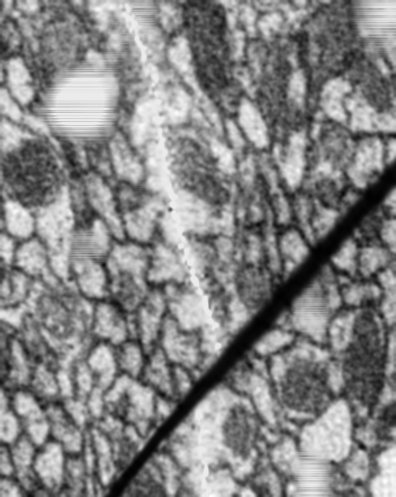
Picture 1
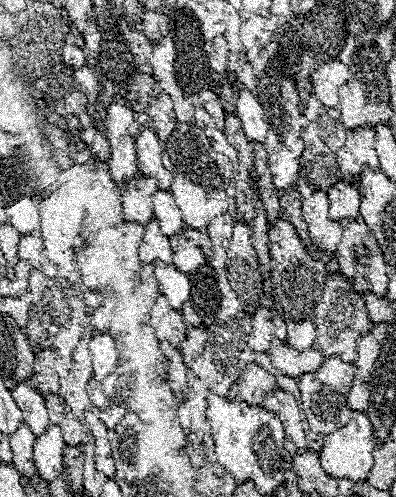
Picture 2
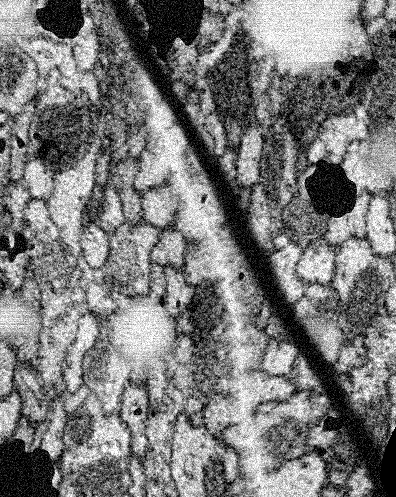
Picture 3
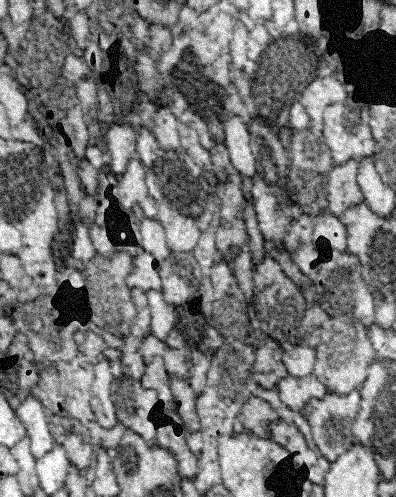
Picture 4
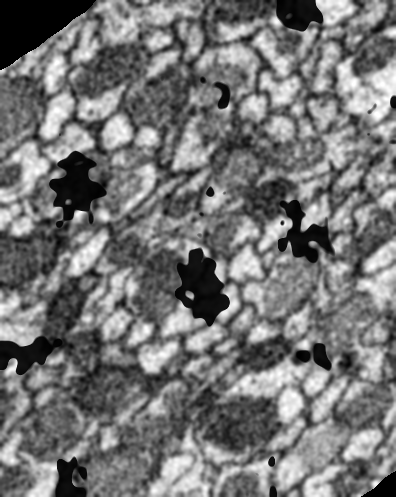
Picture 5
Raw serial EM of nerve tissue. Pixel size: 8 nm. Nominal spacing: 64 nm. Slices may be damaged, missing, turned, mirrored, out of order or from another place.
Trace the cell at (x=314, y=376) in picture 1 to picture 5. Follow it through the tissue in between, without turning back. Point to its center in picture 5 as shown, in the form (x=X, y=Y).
(x=284, y=50)

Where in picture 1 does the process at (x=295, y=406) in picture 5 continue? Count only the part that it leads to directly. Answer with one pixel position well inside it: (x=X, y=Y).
(x=19, y=221)

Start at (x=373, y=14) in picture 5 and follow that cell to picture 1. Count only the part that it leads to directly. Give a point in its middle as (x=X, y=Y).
(x=286, y=458)

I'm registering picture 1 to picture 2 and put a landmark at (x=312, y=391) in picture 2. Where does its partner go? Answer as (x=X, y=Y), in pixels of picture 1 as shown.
(x=287, y=382)

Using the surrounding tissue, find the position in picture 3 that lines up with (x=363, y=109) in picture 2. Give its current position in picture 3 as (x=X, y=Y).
(x=367, y=164)

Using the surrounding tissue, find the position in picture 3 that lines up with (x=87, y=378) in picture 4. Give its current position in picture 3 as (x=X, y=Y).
(x=68, y=342)

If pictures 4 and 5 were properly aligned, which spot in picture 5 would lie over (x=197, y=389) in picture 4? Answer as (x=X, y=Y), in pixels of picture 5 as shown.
(x=323, y=183)

